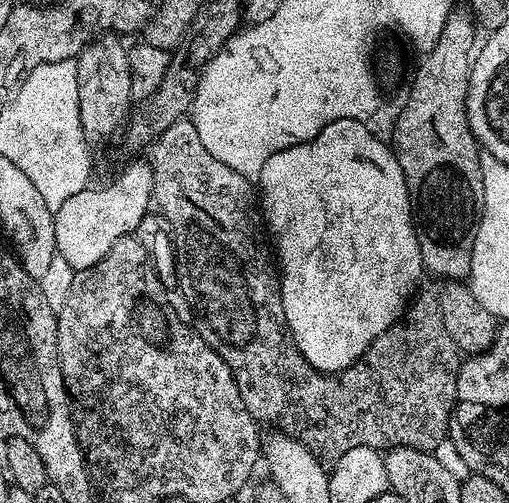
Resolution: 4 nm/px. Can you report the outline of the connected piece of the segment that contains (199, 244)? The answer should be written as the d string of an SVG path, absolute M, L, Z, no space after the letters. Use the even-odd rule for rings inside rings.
M191 119L178 120L166 131L163 131L159 140L152 142L150 154L152 154L150 164L153 171L154 205L158 213L168 221L169 227L172 228L177 259L180 260L180 275L185 279L185 285L178 293L188 293L188 301L192 301L192 305L196 305L196 321L199 321L200 324L200 330L196 333L218 355L222 355L222 359L230 367L230 371L238 383L242 403L248 408L248 414L257 422L263 423L265 421L268 425L276 425L272 427L275 427L279 432L288 434L295 441L303 442L304 446L324 463L336 462L342 455L346 455L346 451L351 451L354 447L370 447L384 451L389 447L404 445L408 449L417 449L423 453L432 453L436 450L438 443L445 441L448 436L448 421L452 418L452 409L456 405L456 372L459 371L462 364L462 357L456 348L454 339L450 339L450 331L446 331L446 323L442 323L439 296L435 292L424 294L421 292L407 306L403 317L393 323L382 335L378 335L378 339L374 339L374 343L365 351L360 360L335 375L320 373L318 370L310 368L303 355L296 350L292 334L288 332L288 324L284 322L278 269L269 250L268 253L264 250L264 245L260 242L260 233L256 230L258 201L254 196L253 182L249 178L238 175L238 171L226 167L226 163L214 159L214 155L210 155L206 151L206 147L202 147L202 139L198 139L198 131Z

